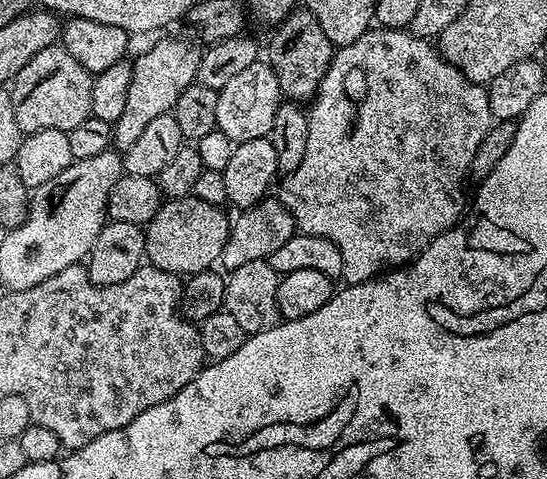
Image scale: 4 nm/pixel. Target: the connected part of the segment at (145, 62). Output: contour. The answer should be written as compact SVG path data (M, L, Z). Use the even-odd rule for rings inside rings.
M165 37L157 41L146 53L132 58L133 74L131 88L127 91L127 103L123 115L113 125L113 145L123 151L135 144L139 134L147 128L158 115L172 113L179 95L187 86L197 81L197 68L201 62L202 50L196 49L189 41L181 37Z

